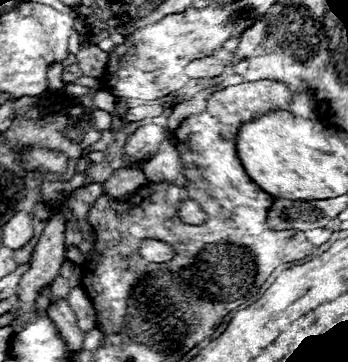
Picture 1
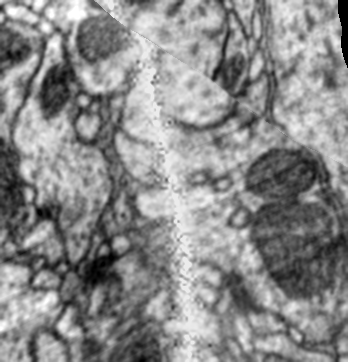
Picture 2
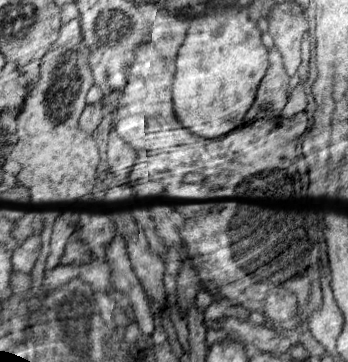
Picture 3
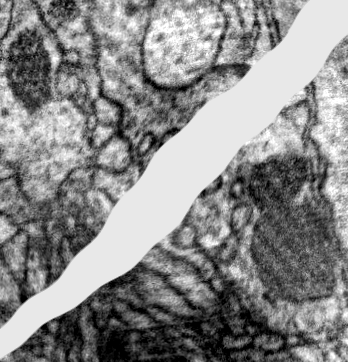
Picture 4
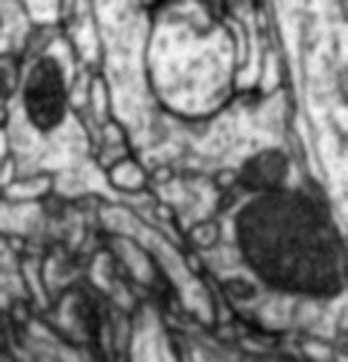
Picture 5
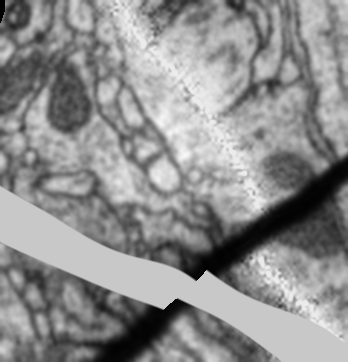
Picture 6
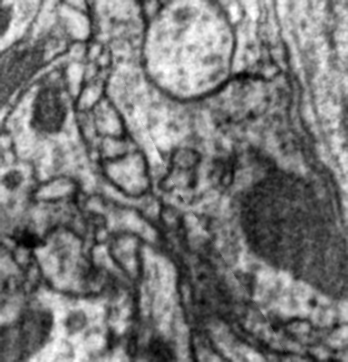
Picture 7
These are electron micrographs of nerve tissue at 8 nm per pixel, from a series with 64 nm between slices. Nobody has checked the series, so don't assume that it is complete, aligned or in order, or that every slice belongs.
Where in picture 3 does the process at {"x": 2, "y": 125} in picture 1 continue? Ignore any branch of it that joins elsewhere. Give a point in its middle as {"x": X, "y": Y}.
{"x": 25, "y": 257}

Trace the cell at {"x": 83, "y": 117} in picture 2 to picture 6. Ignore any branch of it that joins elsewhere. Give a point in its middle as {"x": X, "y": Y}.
{"x": 107, "y": 88}

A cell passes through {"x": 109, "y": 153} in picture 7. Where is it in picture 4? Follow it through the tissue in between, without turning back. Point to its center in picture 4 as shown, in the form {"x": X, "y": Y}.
{"x": 102, "y": 133}

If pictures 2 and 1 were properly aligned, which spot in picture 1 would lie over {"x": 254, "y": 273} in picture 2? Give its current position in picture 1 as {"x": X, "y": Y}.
{"x": 111, "y": 283}

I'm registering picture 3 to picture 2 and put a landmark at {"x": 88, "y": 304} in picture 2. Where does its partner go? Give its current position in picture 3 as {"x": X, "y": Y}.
{"x": 48, "y": 246}

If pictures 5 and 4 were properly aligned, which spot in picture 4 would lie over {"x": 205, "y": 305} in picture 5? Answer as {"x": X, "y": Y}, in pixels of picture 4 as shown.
{"x": 226, "y": 315}

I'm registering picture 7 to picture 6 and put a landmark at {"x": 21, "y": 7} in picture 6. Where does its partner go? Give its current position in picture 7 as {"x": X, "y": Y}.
{"x": 0, "y": 19}

